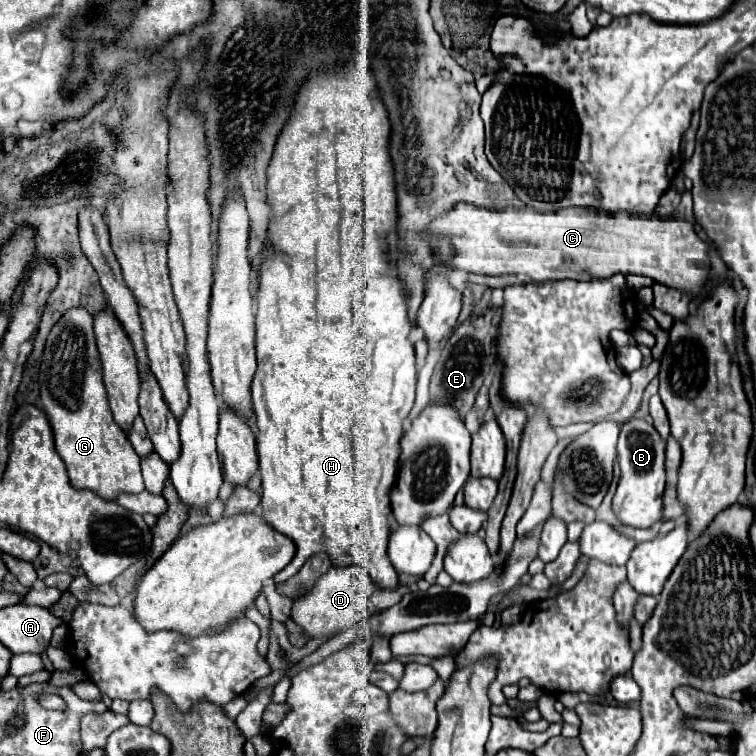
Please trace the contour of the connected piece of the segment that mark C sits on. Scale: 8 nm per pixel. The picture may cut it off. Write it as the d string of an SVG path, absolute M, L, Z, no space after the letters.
M458 204L448 214L442 214L430 224L432 240L442 234L450 234L454 246L454 258L450 260L454 268L476 272L476 274L516 274L524 280L544 282L544 280L592 280L606 278L622 272L650 276L654 282L664 286L680 288L690 294L698 294L704 286L710 270L708 246L696 236L694 228L686 220L660 218L654 216L634 216L632 212L596 212L596 208L566 208L550 214L536 212L532 208L506 208L506 210L486 210L472 204Z

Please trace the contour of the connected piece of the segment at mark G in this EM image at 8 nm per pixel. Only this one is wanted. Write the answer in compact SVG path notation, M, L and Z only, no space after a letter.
M70 308L50 330L38 374L40 400L54 430L56 450L66 464L74 488L88 488L106 500L120 492L138 494L144 490L140 458L130 448L130 440L116 426L106 388L102 382L102 364L96 350L92 314L82 308Z

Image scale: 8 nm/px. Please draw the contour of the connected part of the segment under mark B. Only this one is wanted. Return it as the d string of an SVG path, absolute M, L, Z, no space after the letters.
M636 418L622 424L618 438L618 462L622 478L618 482L618 490L612 502L612 508L622 524L634 528L650 528L662 518L662 494L666 484L664 460L666 460L666 442L660 438L660 434L652 424Z

